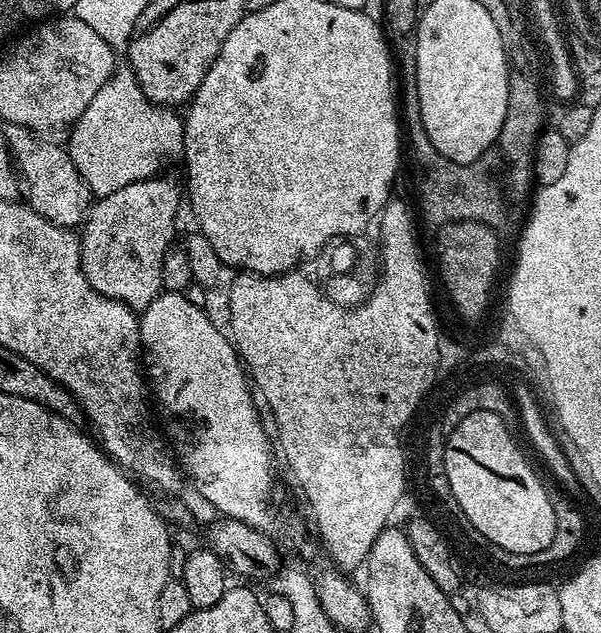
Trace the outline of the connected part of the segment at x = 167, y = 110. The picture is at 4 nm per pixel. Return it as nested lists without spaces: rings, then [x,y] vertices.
[[[129,68],[115,69],[110,79],[94,95],[84,108],[82,115],[68,134],[70,159],[76,164],[80,176],[86,181],[91,195],[101,196],[116,192],[116,188],[124,188],[124,184],[132,184],[141,178],[148,178],[159,173],[166,158],[179,153],[182,149],[182,123],[184,121],[177,109],[166,104],[153,102],[140,88],[134,71]]]

